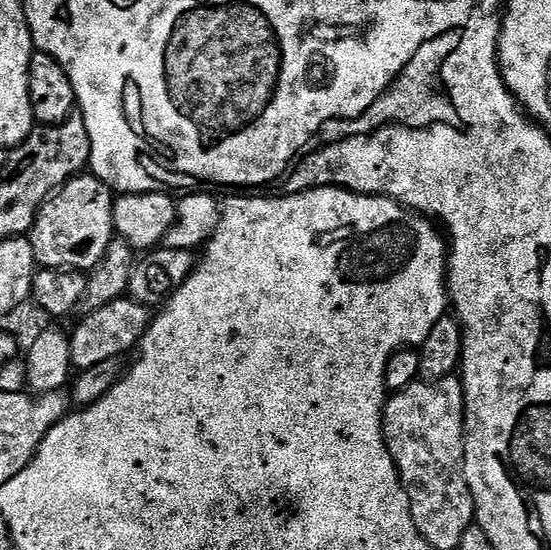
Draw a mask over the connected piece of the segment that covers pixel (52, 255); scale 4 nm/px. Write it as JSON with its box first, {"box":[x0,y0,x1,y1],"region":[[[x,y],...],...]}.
{"box":[28,172,116,272],"region":[[[83,172],[75,178],[69,178],[63,186],[59,186],[49,198],[43,202],[33,226],[28,231],[32,244],[32,252],[36,256],[39,267],[47,270],[80,270],[89,272],[96,264],[106,258],[110,242],[116,237],[114,229],[115,191],[98,179],[93,172]]]}

